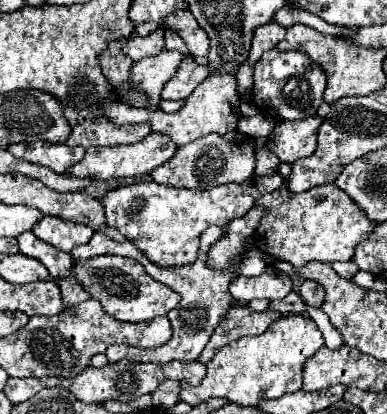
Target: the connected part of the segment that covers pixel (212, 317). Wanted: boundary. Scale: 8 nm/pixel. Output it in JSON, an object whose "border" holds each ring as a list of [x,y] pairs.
{"border":[[[209,227],[203,231],[203,237],[201,237],[201,251],[199,251],[199,261],[195,261],[195,265],[185,265],[185,267],[179,267],[179,269],[163,269],[155,263],[151,263],[131,241],[125,241],[125,243],[117,243],[117,241],[111,241],[109,237],[103,237],[103,233],[93,233],[91,241],[87,245],[79,245],[75,249],[71,249],[71,257],[75,261],[79,259],[91,259],[91,257],[97,257],[97,255],[121,255],[121,257],[129,257],[137,263],[141,263],[145,267],[145,271],[157,281],[161,281],[163,285],[171,287],[173,291],[177,291],[181,295],[181,301],[175,309],[171,309],[171,313],[167,315],[169,321],[171,321],[171,327],[173,327],[173,337],[165,343],[165,345],[159,345],[159,347],[151,347],[151,349],[135,349],[135,347],[127,347],[127,345],[111,345],[111,349],[107,349],[107,359],[113,363],[113,361],[119,361],[119,359],[133,359],[137,363],[157,363],[157,365],[163,365],[163,363],[171,363],[171,361],[197,361],[201,351],[205,349],[205,345],[209,343],[213,331],[217,329],[217,325],[223,321],[223,317],[227,315],[227,311],[231,309],[231,305],[235,303],[235,299],[231,297],[229,293],[229,285],[235,277],[239,277],[239,265],[245,257],[245,253],[255,247],[253,239],[247,237],[241,245],[241,251],[231,257],[231,265],[227,269],[211,269],[207,265],[207,251],[225,235],[225,229],[223,227]]]}

